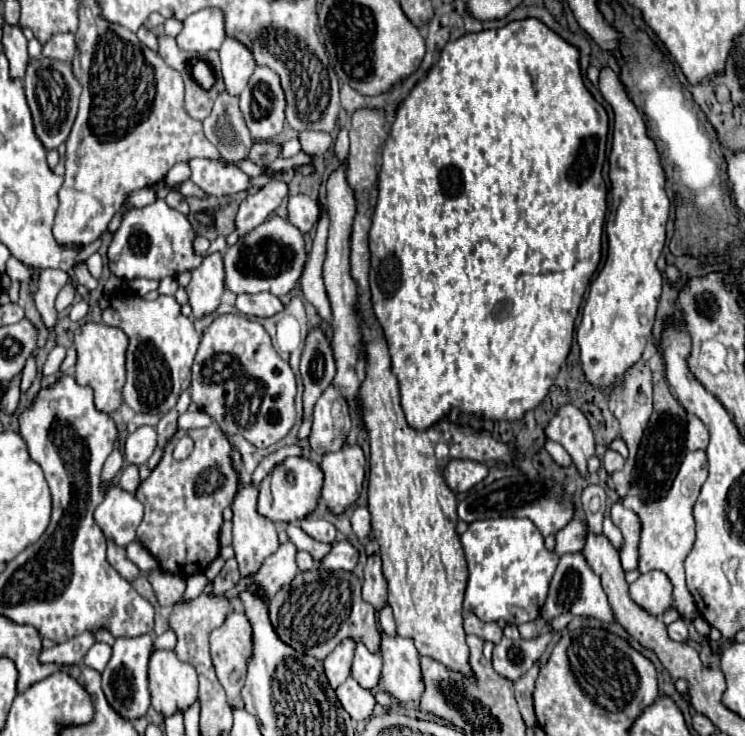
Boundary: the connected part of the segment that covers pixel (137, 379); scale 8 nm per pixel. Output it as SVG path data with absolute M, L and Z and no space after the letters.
M137 295L115 297L103 311L103 323L111 325L107 319L129 337L127 383L123 387L123 401L135 413L159 415L173 409L181 391L191 385L191 365L201 341L193 321L181 315L181 305L175 301L175 297L169 295L159 295L155 301L143 301Z

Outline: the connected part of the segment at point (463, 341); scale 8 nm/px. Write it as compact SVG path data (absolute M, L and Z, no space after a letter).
M539 19L513 21L501 29L467 33L449 41L427 77L419 81L399 105L389 139L383 147L379 197L369 231L369 287L373 313L383 329L393 373L399 381L401 407L413 429L429 429L451 409L491 421L519 421L527 411L535 409L545 399L553 379L571 351L575 319L591 275L597 271L601 261L601 235L607 213L607 187L601 177L605 145L607 111L583 85L579 51L545 27Z

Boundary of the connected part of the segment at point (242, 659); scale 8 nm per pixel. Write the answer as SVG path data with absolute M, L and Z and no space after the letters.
M231 611L225 619L225 623L211 633L211 659L217 673L219 683L223 685L227 693L227 701L231 707L237 707L241 703L241 687L245 683L247 675L247 663L253 653L253 639L251 639L251 625L243 611Z

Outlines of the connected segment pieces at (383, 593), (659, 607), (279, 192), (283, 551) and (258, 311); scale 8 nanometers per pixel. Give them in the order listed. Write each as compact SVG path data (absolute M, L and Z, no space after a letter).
M377 555L367 559L365 565L365 581L363 581L363 597L367 603L375 607L379 613L387 605L387 581L381 571L381 559Z
M663 571L643 573L635 583L629 585L631 599L653 615L663 615L667 607L671 607L671 591L671 581Z
M269 183L259 193L249 195L239 207L237 229L227 237L227 247L235 245L239 239L249 235L255 227L259 227L269 217L269 213L279 207L287 193L289 193L287 183Z
M291 541L279 545L279 549L271 557L267 557L253 575L239 579L239 583L233 589L225 591L223 595L231 601L231 599L237 599L241 591L251 591L261 595L265 601L271 599L281 587L289 585L297 575L295 553L297 549Z
M271 293L237 295L235 307L249 317L273 317L273 315L281 313L281 309L285 309L285 305Z

